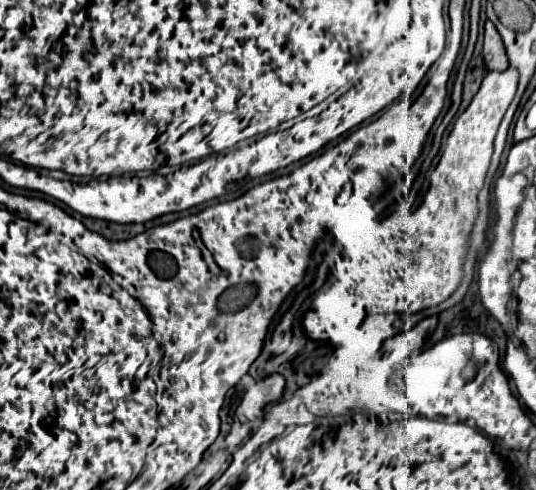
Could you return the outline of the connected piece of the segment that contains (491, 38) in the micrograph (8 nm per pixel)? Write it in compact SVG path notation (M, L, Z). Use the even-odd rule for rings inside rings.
M491 21L485 23L485 43L483 43L483 59L489 71L505 71L509 67L505 45L501 41L501 35L497 33L495 25Z

